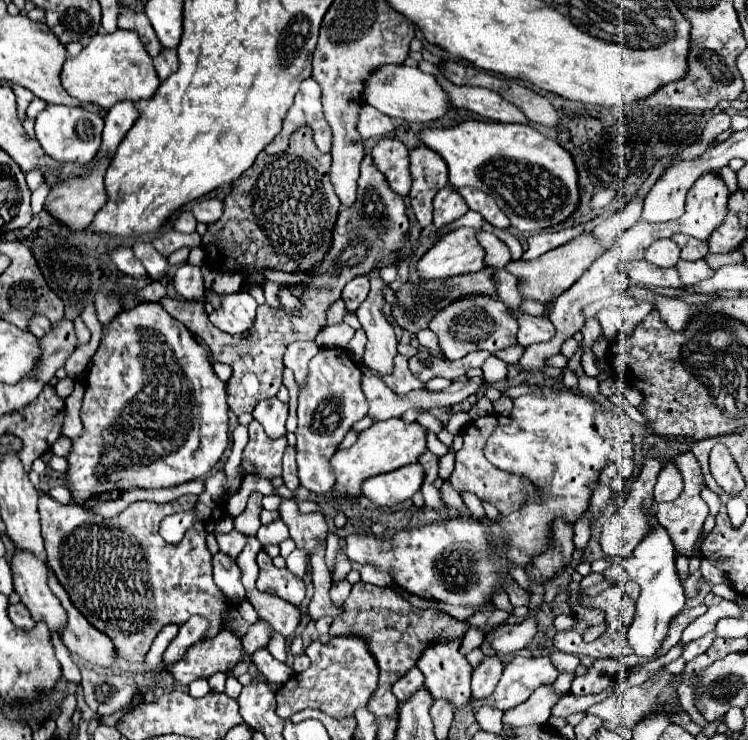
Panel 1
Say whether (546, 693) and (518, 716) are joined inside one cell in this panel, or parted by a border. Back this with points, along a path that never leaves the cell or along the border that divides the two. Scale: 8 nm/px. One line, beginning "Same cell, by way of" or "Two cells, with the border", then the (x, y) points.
Same cell, by way of (536, 709)

